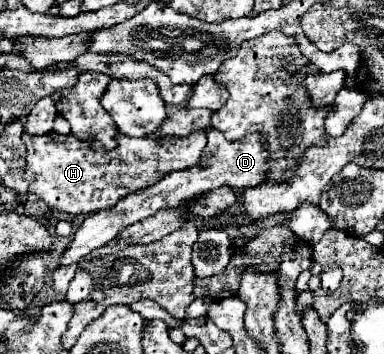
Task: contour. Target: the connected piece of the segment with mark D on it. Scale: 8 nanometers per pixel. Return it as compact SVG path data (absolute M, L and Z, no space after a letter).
M207 127L207 147L205 147L205 159L197 165L197 167L189 167L185 171L173 171L171 175L163 177L159 183L155 183L153 187L129 193L125 199L121 199L115 207L111 209L103 209L97 211L93 215L89 215L83 225L75 231L73 241L69 243L69 247L61 253L59 263L61 265L69 265L73 261L81 261L85 255L89 255L93 249L107 245L109 241L113 241L127 225L137 223L145 217L155 215L161 209L169 209L169 207L177 207L183 201L193 199L193 195L229 185L235 189L243 189L243 187L257 187L259 183L265 181L265 173L269 171L269 155L267 149L263 147L263 135L259 133L251 133L245 139L239 141L227 141L221 131Z

